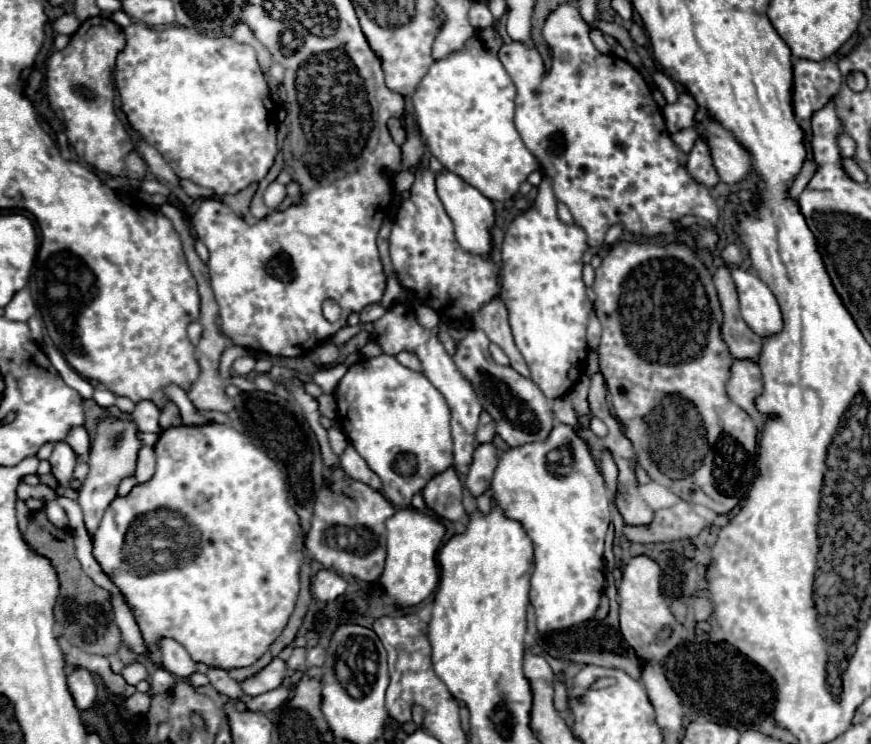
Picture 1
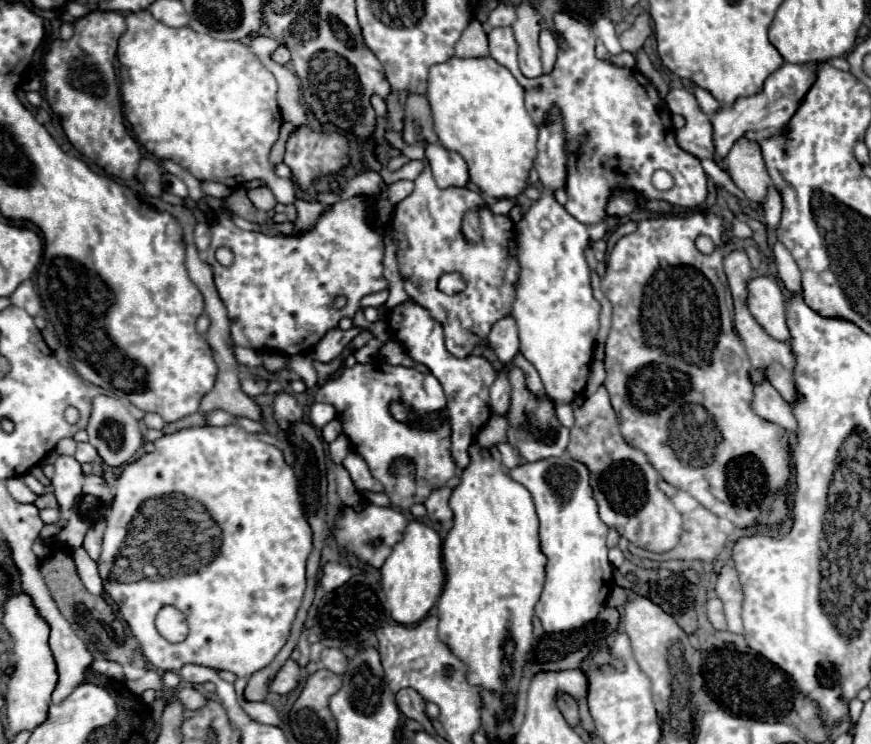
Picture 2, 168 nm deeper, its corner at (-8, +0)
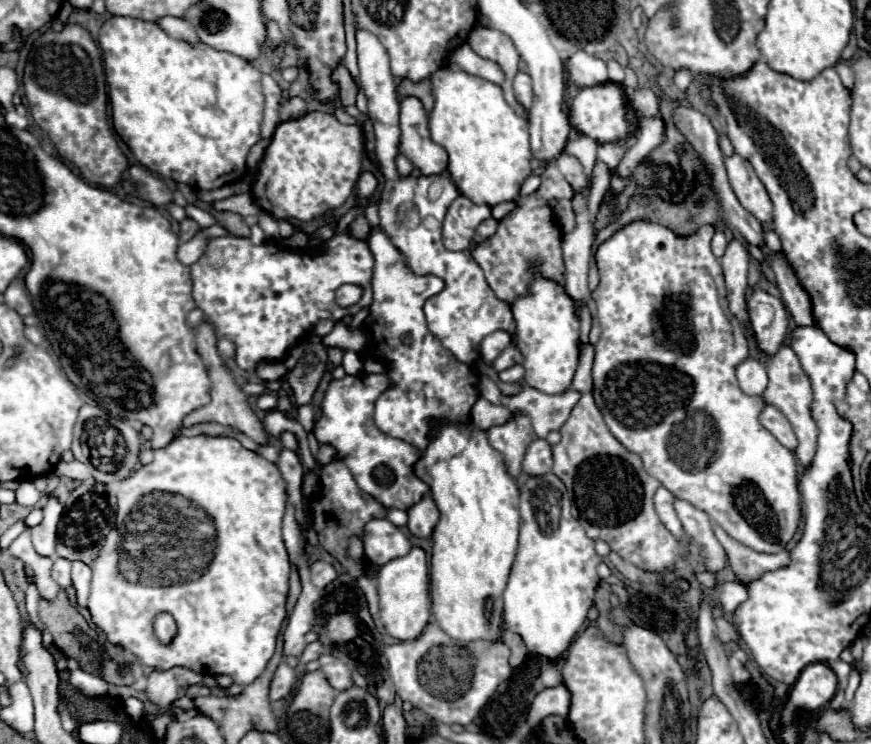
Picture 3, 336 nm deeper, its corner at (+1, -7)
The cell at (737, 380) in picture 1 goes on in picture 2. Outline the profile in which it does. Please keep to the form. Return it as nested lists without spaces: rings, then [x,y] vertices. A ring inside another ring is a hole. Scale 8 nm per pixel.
[[[769,381],[755,387],[753,411],[763,419],[781,425],[785,431],[797,433],[797,419],[791,411],[791,405],[771,387]]]

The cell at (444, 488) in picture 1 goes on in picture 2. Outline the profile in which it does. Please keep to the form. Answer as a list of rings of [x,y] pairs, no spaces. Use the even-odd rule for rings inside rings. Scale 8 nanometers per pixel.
[[[441,487],[435,489],[427,499],[425,499],[425,509],[427,509],[427,517],[433,523],[443,523],[443,521],[451,521],[453,519],[453,511],[449,509],[449,497],[451,497],[451,489],[449,487]]]

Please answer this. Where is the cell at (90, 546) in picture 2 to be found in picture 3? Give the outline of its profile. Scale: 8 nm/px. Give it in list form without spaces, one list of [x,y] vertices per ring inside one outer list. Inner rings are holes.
[[[72,562],[72,582],[78,592],[78,604],[86,606],[88,600],[88,590],[90,590],[90,580],[92,580],[92,570],[84,562]]]

